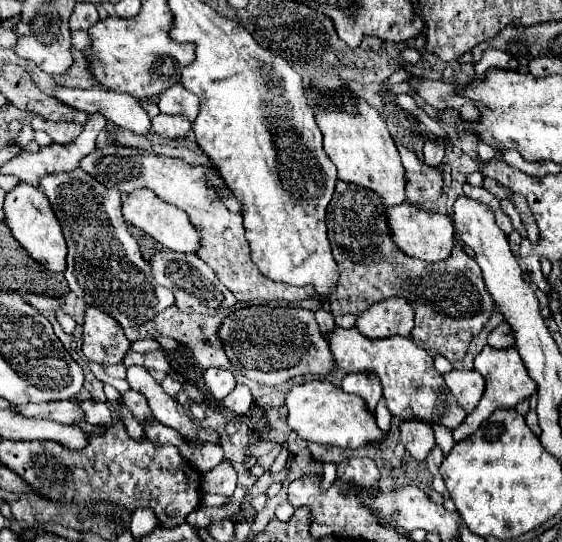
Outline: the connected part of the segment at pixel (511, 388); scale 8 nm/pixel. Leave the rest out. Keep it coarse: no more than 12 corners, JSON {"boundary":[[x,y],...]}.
{"boundary":[[485,346],[473,370],[485,392],[453,430],[467,438],[497,408],[515,408],[537,392],[517,348]]}

